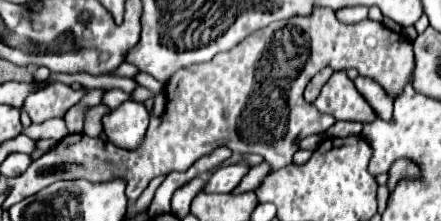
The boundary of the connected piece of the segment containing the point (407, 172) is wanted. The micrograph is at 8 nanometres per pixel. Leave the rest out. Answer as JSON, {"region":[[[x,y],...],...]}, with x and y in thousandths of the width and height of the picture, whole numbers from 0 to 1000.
{"region":[[[907,715],[898,733],[889,733],[884,769],[880,769],[880,860],[889,869],[898,851],[898,833],[916,805],[948,805],[952,796],[952,760],[921,715]]]}

